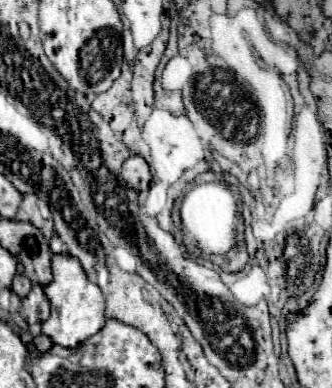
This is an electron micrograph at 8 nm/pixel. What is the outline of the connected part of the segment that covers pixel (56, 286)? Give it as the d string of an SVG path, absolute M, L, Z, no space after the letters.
M53 254L51 258L53 280L43 288L51 302L51 314L41 324L43 334L47 334L55 344L65 348L75 348L81 340L97 334L105 324L105 298L97 284L91 284L81 268L79 258L69 254Z

